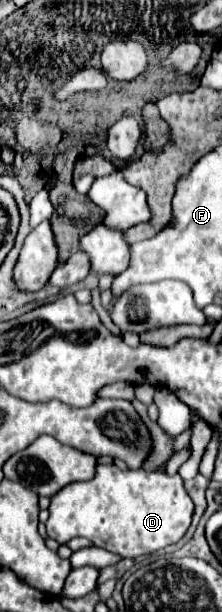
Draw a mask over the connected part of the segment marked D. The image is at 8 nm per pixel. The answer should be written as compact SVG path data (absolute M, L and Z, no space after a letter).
M99 464L93 480L73 482L51 498L47 534L59 544L83 536L113 554L137 558L177 544L191 524L191 514L193 500L185 492L179 474L167 476L143 468L119 470L115 464Z

